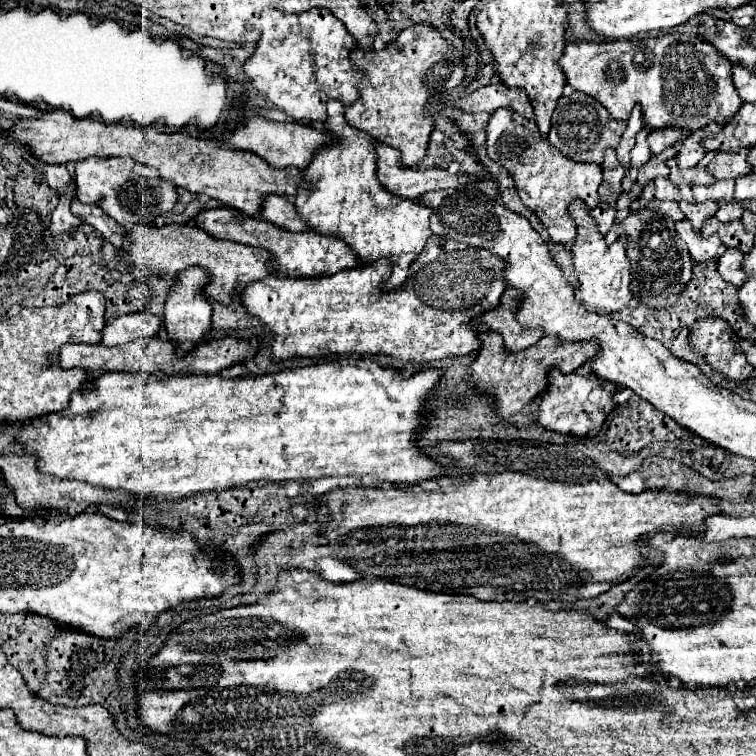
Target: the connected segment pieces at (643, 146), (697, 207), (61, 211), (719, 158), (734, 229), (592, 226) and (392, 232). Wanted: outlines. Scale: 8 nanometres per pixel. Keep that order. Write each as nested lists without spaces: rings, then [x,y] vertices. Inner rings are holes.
[[[643,127],[643,131],[639,131],[639,135],[637,135],[637,143],[631,151],[631,167],[635,167],[635,169],[639,169],[641,165],[645,165],[651,159],[651,151],[649,151],[649,145],[647,145],[649,133],[651,133],[651,129]]]
[[[681,201],[679,207],[685,213],[685,217],[693,223],[693,229],[699,233],[703,221],[717,213],[719,203],[715,203],[715,201],[707,201],[707,203],[687,203],[687,201]]]
[[[69,187],[67,191],[61,193],[59,205],[57,205],[57,209],[53,211],[53,217],[51,217],[51,233],[53,235],[59,235],[63,231],[75,231],[75,227],[81,223],[81,219],[71,213],[73,197],[75,197],[73,187]]]
[[[741,149],[737,153],[717,153],[707,169],[713,171],[715,179],[735,179],[751,173],[747,163],[749,149]]]
[[[735,219],[735,221],[729,221],[729,223],[721,223],[719,229],[717,229],[717,233],[719,233],[721,241],[727,247],[741,249],[743,253],[751,251],[751,247],[753,247],[753,233],[747,233],[743,229],[741,219]]]
[[[575,199],[569,207],[571,217],[577,223],[577,237],[573,243],[573,267],[581,281],[581,301],[593,311],[615,313],[631,301],[631,263],[625,255],[627,237],[621,235],[615,243],[607,245],[603,235],[597,229],[595,219],[591,219],[587,205],[581,199]]]
[[[327,101],[325,131],[331,137],[331,143],[327,143],[321,153],[315,153],[315,159],[305,169],[305,181],[313,187],[311,191],[299,189],[295,195],[295,207],[305,223],[313,227],[313,231],[343,239],[357,251],[361,261],[373,263],[381,257],[391,257],[393,275],[389,277],[387,287],[395,289],[407,279],[409,265],[415,261],[425,241],[431,237],[431,207],[421,205],[419,201],[397,197],[381,187],[375,175],[375,139],[351,127],[345,121],[343,113],[345,105],[341,101]]]

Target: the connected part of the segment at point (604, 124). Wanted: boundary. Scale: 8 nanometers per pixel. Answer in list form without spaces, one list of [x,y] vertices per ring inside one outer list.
[[[573,91],[569,97],[561,97],[553,111],[551,131],[547,141],[559,151],[579,163],[603,163],[603,153],[607,147],[617,147],[627,123],[613,119],[603,105],[581,91]]]

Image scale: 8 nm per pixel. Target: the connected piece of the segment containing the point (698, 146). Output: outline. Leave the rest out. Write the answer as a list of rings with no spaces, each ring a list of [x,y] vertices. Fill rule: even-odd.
[[[705,127],[683,137],[679,141],[679,155],[677,155],[677,161],[679,161],[679,167],[685,169],[685,167],[695,167],[705,155],[707,155],[707,149],[703,145],[703,139],[707,137],[705,133]]]

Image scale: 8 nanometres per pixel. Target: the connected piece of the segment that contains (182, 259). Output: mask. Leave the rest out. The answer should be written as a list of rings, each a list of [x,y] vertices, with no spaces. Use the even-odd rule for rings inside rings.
[[[135,225],[127,233],[129,249],[123,249],[123,259],[129,265],[145,265],[155,275],[169,275],[175,279],[175,275],[189,265],[199,265],[211,273],[211,281],[205,287],[205,295],[215,301],[231,303],[241,295],[241,291],[257,281],[265,279],[267,275],[275,275],[277,271],[269,267],[269,253],[261,247],[249,247],[233,241],[221,241],[207,235],[203,229],[189,227],[189,225],[165,225],[161,229],[155,227],[141,227]]]

